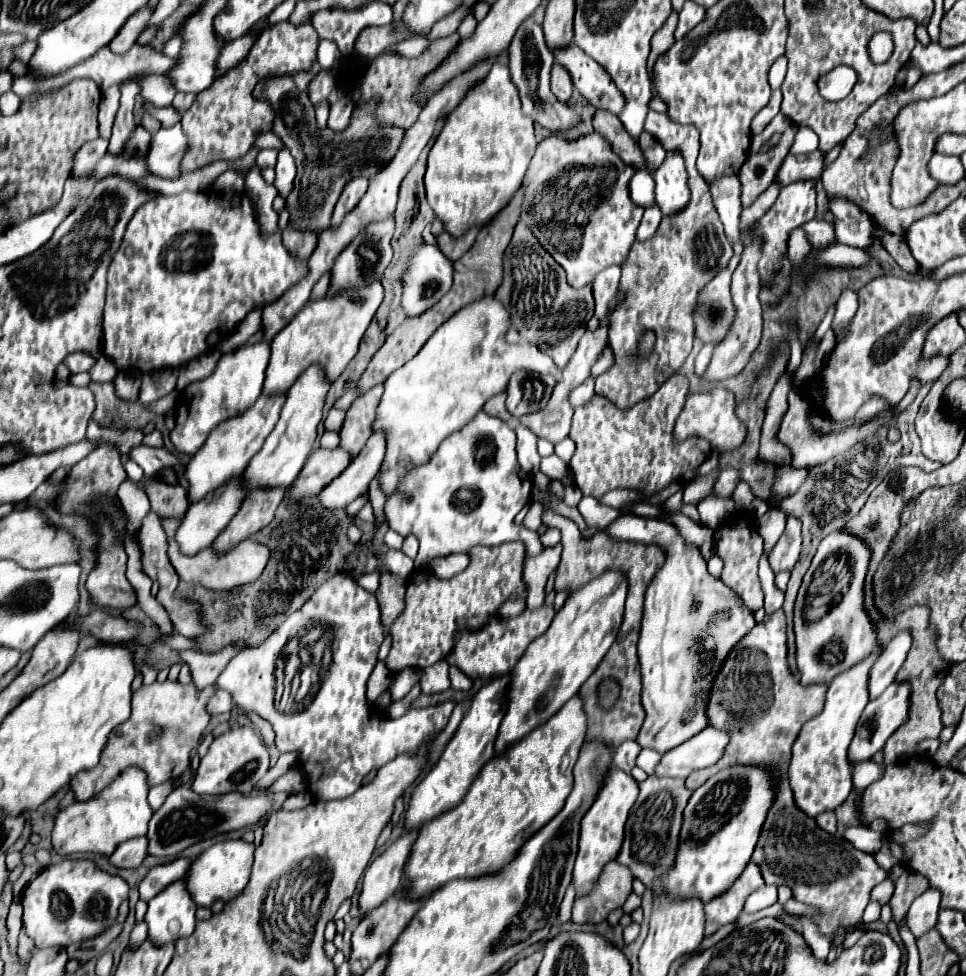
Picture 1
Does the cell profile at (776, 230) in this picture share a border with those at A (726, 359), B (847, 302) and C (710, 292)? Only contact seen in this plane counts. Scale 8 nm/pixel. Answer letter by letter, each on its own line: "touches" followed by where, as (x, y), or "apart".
A: touches (759, 260)
B: apart
C: apart

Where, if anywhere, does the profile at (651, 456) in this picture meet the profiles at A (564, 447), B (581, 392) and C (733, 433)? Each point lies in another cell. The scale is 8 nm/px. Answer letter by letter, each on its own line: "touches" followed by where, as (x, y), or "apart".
A: touches (574, 449)
B: touches (584, 403)
C: touches (692, 435)

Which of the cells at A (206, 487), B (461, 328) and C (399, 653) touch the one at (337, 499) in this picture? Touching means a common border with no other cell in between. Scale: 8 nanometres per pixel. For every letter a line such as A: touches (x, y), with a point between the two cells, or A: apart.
A: apart
B: touches (384, 449)
C: apart

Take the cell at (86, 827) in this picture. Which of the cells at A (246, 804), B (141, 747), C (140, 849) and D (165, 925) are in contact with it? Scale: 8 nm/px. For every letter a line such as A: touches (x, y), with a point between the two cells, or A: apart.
A: touches (148, 823)
B: touches (116, 776)
C: touches (126, 841)
D: apart

